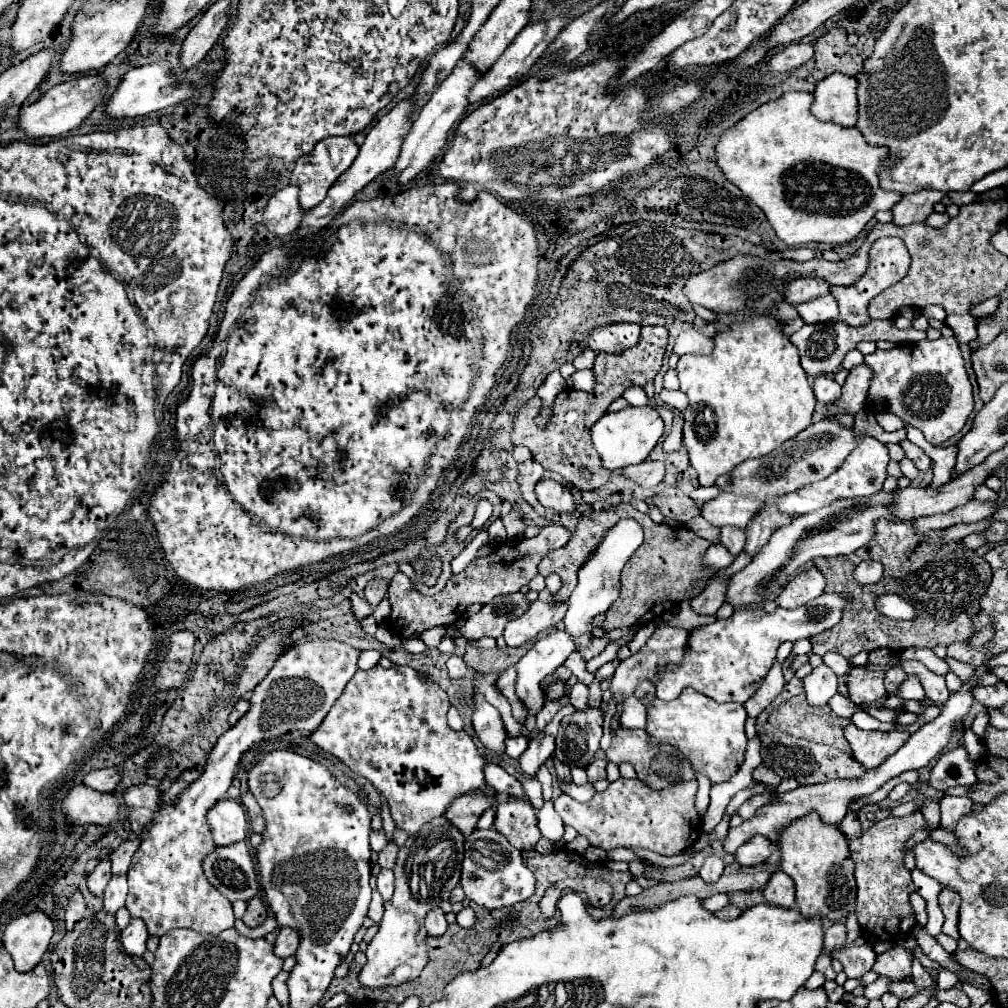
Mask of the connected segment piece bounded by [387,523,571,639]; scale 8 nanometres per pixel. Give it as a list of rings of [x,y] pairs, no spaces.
[[[549,523],[533,539],[523,539],[523,541],[513,543],[513,545],[507,545],[507,543],[495,545],[491,555],[473,559],[467,565],[465,571],[453,573],[451,579],[445,585],[445,589],[441,593],[433,595],[433,597],[421,595],[419,591],[413,589],[407,575],[395,573],[395,577],[389,583],[389,591],[387,591],[387,599],[391,603],[389,627],[395,629],[399,633],[399,637],[407,639],[407,637],[419,635],[419,633],[423,633],[425,629],[431,629],[431,627],[439,627],[439,625],[449,627],[449,625],[453,625],[457,619],[463,617],[463,613],[467,611],[469,605],[473,605],[473,603],[487,605],[497,595],[517,593],[521,587],[529,585],[529,581],[537,575],[537,565],[541,563],[541,559],[547,553],[563,547],[569,541],[569,537],[571,537],[571,533],[563,525]]]

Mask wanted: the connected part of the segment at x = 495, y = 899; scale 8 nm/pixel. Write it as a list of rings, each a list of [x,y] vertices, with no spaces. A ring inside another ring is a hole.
[[[475,829],[465,839],[465,859],[459,885],[465,891],[465,899],[485,909],[503,909],[513,907],[535,893],[535,875],[523,865],[521,851],[515,849],[505,835],[495,829]]]

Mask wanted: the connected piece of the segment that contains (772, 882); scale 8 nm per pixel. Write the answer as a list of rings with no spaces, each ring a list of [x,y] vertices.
[[[775,871],[763,889],[763,897],[771,905],[781,905],[781,907],[791,909],[795,905],[795,891],[793,889],[795,889],[795,885],[791,883],[789,875]]]

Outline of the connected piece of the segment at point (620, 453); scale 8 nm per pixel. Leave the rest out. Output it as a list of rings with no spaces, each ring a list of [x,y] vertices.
[[[625,407],[615,413],[605,413],[591,427],[595,449],[599,451],[603,465],[611,471],[645,461],[653,451],[653,447],[657,445],[657,441],[661,439],[661,435],[663,435],[663,419],[653,407]]]

